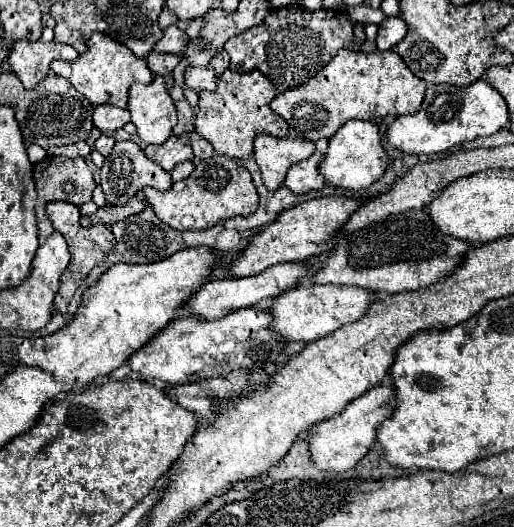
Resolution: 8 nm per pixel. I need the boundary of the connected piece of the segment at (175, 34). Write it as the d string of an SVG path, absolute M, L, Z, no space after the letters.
M168 26L166 30L164 30L164 36L162 36L162 40L158 40L156 44L154 44L154 50L156 52L174 52L174 54L182 54L182 48L186 48L186 44L188 44L188 36L180 30L180 28L176 28L176 26Z

